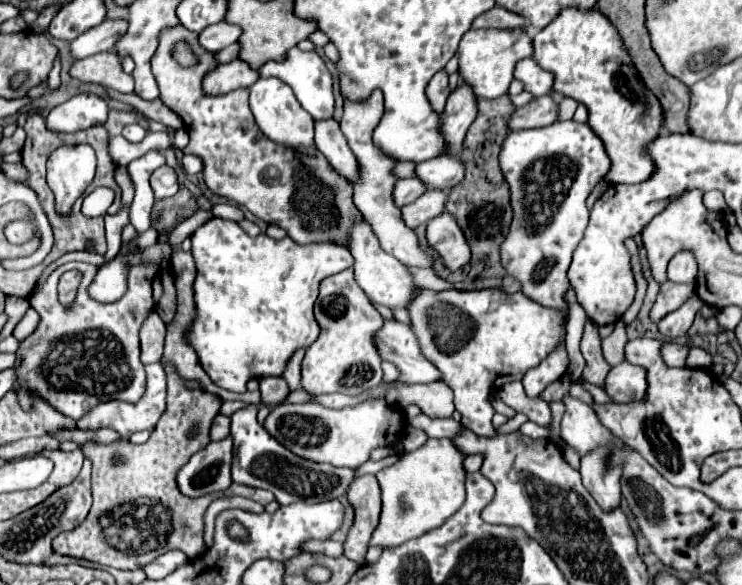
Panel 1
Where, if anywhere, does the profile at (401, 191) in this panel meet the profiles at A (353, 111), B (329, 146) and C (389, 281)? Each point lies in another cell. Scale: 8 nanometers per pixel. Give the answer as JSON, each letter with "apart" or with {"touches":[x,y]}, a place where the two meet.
{"A":{"touches":[392,195]},"B":"apart","C":"apart"}

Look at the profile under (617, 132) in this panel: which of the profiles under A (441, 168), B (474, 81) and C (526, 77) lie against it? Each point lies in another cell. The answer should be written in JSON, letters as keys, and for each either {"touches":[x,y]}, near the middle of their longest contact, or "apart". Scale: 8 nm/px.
{"A":"apart","B":{"touches":[531,45]},"C":{"touches":[545,69]}}

